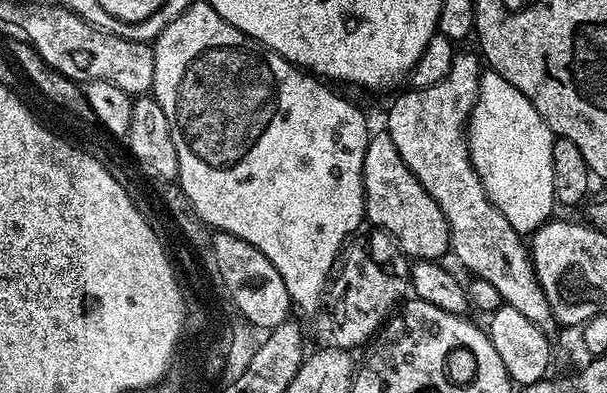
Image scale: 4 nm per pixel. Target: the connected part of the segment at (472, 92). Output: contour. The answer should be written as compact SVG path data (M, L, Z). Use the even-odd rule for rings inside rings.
M454 52L451 71L447 71L447 75L443 79L439 79L439 83L422 89L410 88L409 93L394 99L393 106L389 109L387 132L391 143L395 143L403 163L407 163L407 167L415 179L422 184L423 190L435 199L435 203L439 205L443 215L446 216L450 229L449 248L452 256L457 256L458 263L463 268L470 269L473 277L487 279L487 283L492 283L495 291L499 291L504 304L515 307L515 311L520 311L525 318L531 319L531 323L549 331L555 325L551 303L547 303L547 295L543 295L543 287L539 283L537 273L533 270L530 250L527 248L526 242L525 245L521 242L524 241L522 234L517 233L515 227L511 227L511 223L507 223L507 219L503 219L503 211L499 211L499 207L495 207L495 203L491 203L469 158L467 122L469 113L473 110L474 103L477 102L482 72L483 65L476 52L474 54Z

